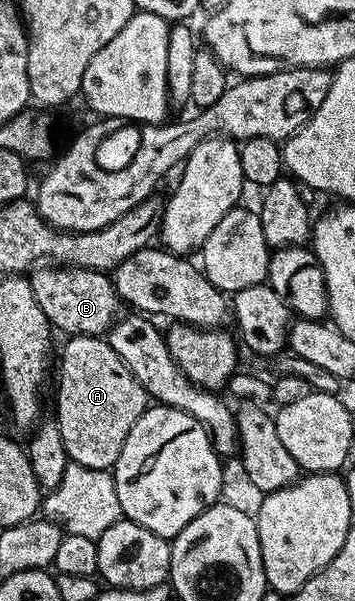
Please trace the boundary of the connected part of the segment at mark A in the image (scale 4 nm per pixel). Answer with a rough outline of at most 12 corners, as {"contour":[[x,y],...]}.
{"contour":[[67,337],[56,421],[110,470],[148,395],[105,337]]}

